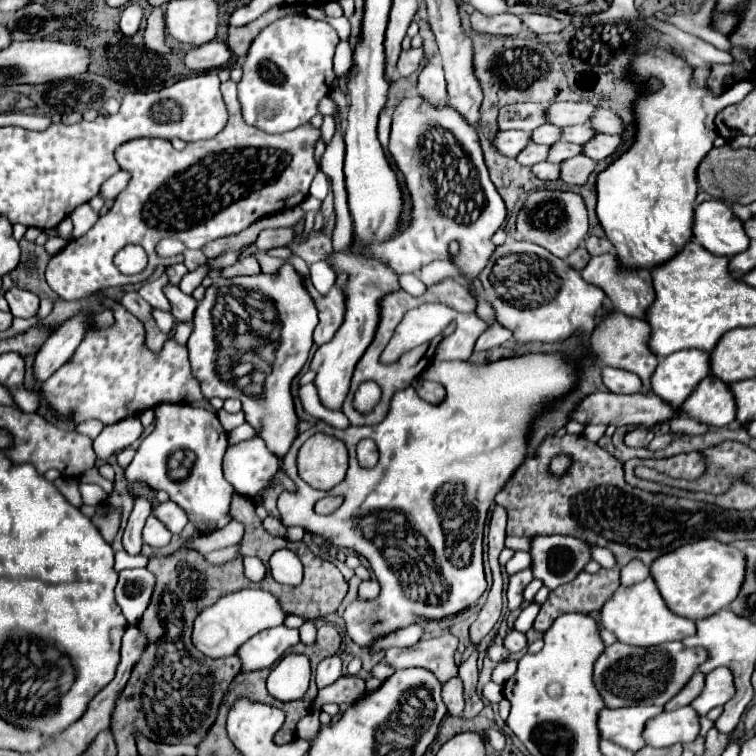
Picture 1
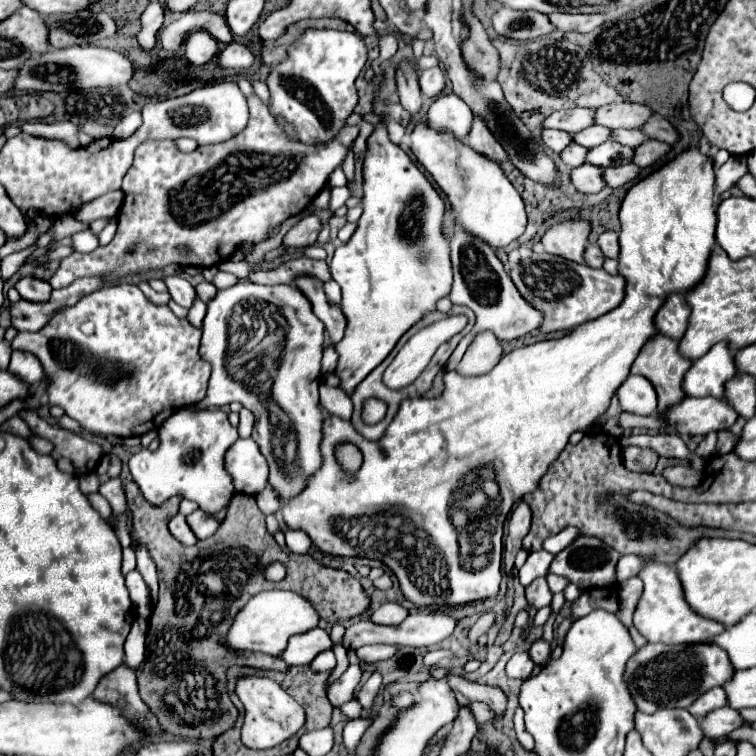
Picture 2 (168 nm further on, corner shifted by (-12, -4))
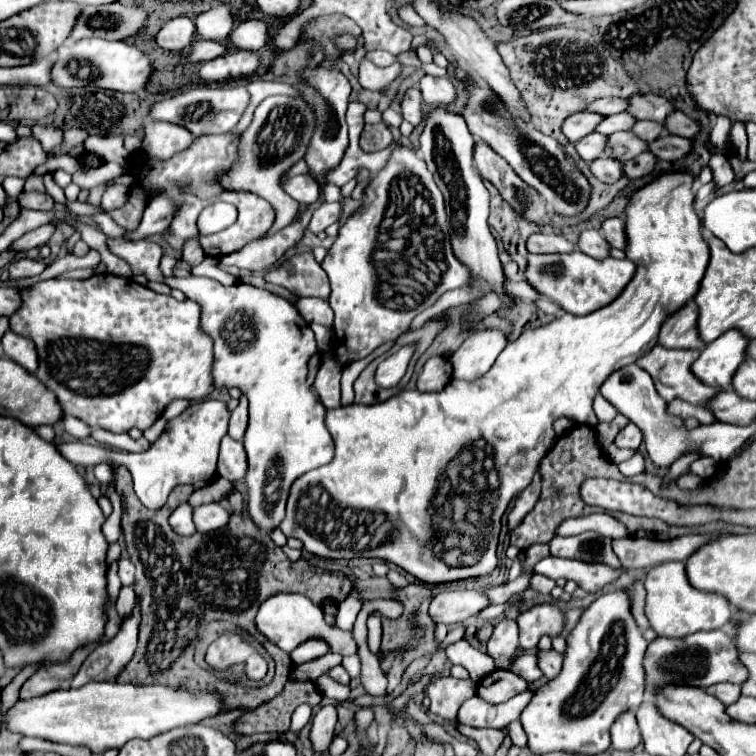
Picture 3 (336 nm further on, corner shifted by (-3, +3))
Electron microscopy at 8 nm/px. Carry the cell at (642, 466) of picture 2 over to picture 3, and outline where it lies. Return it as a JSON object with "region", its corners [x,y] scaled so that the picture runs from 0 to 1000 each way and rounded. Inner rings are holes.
{"region":[[[840,597],[840,602],[824,612],[819,612],[819,623],[827,628],[827,631],[837,631],[837,628],[845,628],[853,623],[853,604],[848,597]]]}

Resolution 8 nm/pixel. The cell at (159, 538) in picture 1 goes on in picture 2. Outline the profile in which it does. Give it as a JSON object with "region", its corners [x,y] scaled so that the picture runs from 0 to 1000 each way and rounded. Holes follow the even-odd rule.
{"region":[[[233,680],[233,683],[225,688],[222,698],[225,698],[228,709],[230,709],[230,712],[235,712],[235,714],[238,714],[241,720],[246,720],[246,722],[254,722],[254,720],[259,720],[259,717],[262,717],[262,712],[259,712],[259,709],[257,709],[257,704],[251,701],[251,696],[249,696],[249,690],[246,690],[246,683],[243,683],[243,680]]]}

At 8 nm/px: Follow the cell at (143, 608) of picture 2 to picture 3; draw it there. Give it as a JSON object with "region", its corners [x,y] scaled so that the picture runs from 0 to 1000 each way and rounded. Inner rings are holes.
{"region":[[[157,739],[157,766],[163,776],[173,776],[179,771],[179,750],[171,739]]]}

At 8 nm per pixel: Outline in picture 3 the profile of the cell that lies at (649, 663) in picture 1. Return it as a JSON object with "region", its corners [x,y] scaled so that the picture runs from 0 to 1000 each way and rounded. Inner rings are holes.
{"region":[[[956,832],[946,835],[925,835],[909,843],[869,843],[858,851],[853,869],[851,869],[851,888],[853,888],[853,917],[866,922],[874,909],[880,906],[911,906],[927,909],[964,901],[980,906],[988,898],[988,885],[978,874],[972,856],[967,853],[967,843]]]}

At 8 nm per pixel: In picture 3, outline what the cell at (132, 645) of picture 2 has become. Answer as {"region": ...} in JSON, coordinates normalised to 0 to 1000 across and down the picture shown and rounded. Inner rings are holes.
{"region":[[[160,776],[160,784],[155,790],[155,811],[160,819],[168,819],[179,800],[179,782],[176,776]]]}

